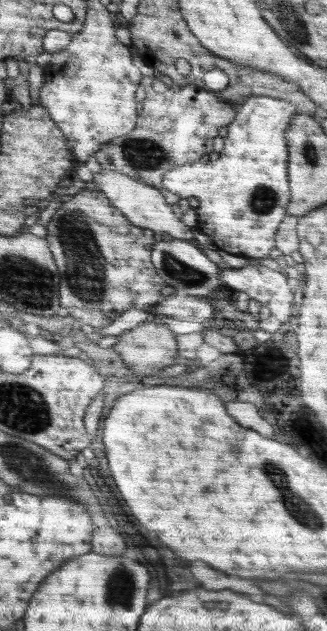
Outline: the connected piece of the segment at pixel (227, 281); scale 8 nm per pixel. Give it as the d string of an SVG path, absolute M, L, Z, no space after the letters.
M247 265L241 269L220 269L218 275L219 280L227 289L246 292L250 298L257 300L261 305L264 303L269 308L271 315L282 324L295 319L294 290L289 287L288 278L283 270L275 271L263 265Z

